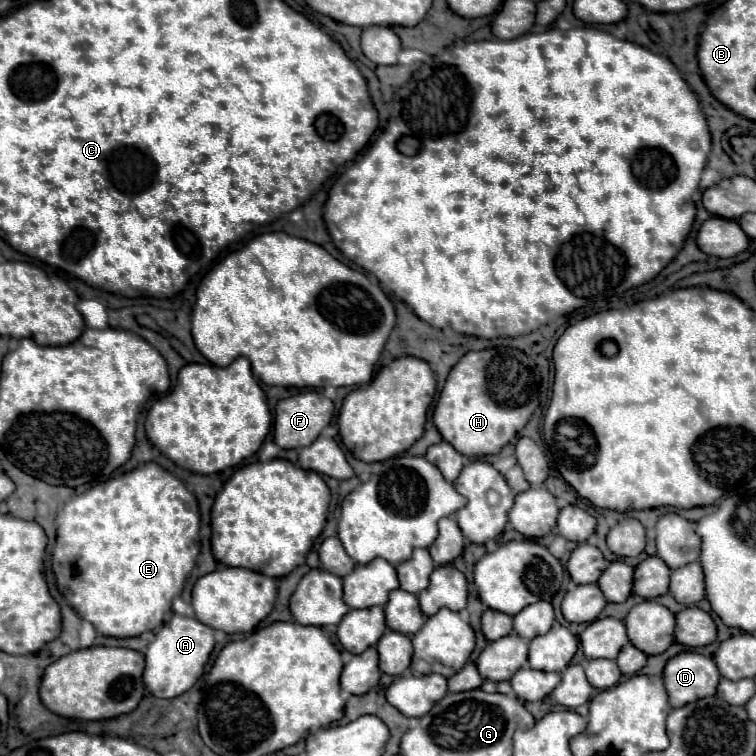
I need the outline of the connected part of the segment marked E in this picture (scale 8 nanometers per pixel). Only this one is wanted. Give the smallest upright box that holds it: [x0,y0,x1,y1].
[53,462,199,638]

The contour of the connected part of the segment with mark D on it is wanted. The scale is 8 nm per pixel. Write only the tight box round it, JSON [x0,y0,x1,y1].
[663,652,719,708]

